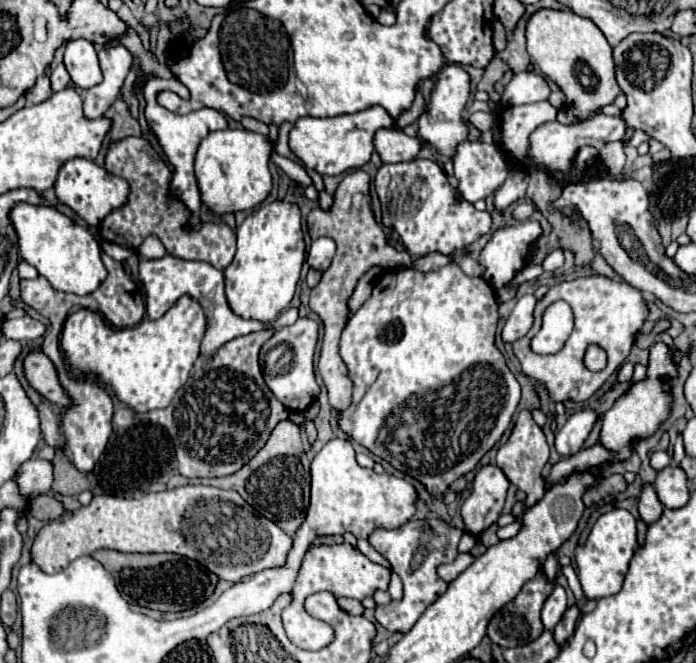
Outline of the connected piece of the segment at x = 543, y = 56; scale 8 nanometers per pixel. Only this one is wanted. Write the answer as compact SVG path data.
M540 9L528 21L526 39L532 63L544 77L554 81L564 91L566 105L578 119L598 115L604 105L614 103L614 99L620 95L620 87L614 77L612 47L590 19L578 17L568 9Z

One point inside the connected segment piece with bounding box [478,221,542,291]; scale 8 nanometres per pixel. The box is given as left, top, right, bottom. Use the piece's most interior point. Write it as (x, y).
(507, 252)

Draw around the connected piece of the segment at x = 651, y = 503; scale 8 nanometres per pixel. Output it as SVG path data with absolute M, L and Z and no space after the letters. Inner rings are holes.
M644 483L642 495L638 501L638 511L640 511L640 517L644 519L644 523L650 525L650 521L658 521L658 517L662 515L662 509L664 509L664 505L660 503L654 487L650 483Z

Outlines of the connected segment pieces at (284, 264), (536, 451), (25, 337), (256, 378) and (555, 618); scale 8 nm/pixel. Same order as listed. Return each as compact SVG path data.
M288 201L268 203L248 215L236 233L238 251L234 261L224 271L230 309L244 319L272 321L290 305L306 257L300 209L296 203Z
M528 409L520 411L510 439L498 449L496 465L504 471L504 475L508 477L510 483L514 483L518 489L522 489L526 493L526 505L528 507L540 503L544 497L544 479L540 473L542 473L542 467L548 463L548 457L550 457L550 447L548 447L544 431L534 423Z
M30 315L20 317L20 319L8 319L4 325L4 337L6 339L16 339L16 341L34 341L38 337L42 337L46 331L46 327L32 319Z
M264 329L228 341L218 349L212 361L202 363L194 371L166 409L144 415L170 433L180 475L226 477L236 473L264 447L272 429L282 419L288 419L286 407L266 389L258 365L258 351L272 333L274 331Z
M556 585L552 595L546 599L544 607L542 607L542 623L544 623L544 629L546 631L552 631L556 627L556 623L562 619L564 611L568 609L566 605L566 591Z

